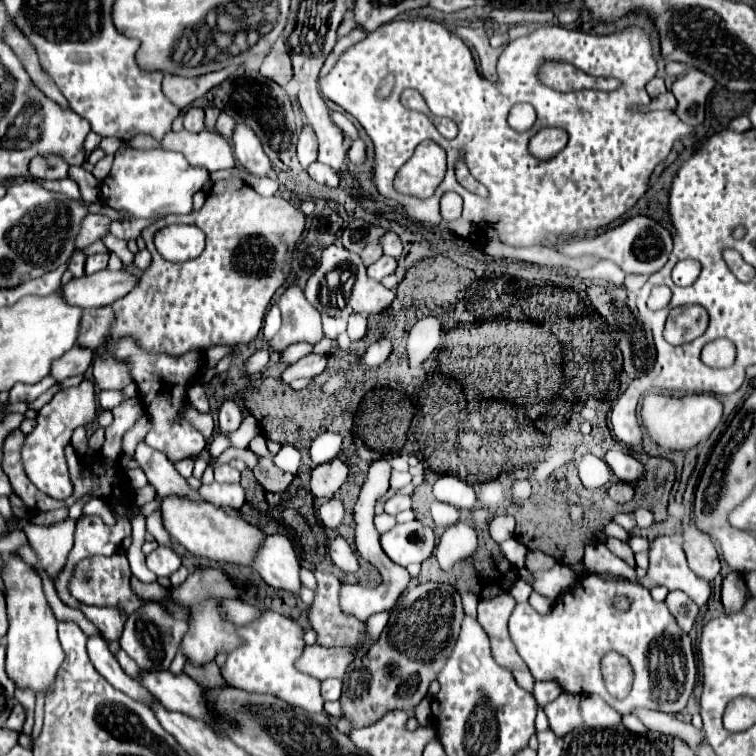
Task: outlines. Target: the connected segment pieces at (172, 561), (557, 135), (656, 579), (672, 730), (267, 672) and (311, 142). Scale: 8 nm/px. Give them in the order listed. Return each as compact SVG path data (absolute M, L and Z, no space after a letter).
M159 546L147 556L147 566L157 576L171 576L181 566L181 558L171 548Z
M543 128L539 130L531 142L529 152L539 160L551 160L557 152L561 152L567 144L567 132L561 128Z
M659 536L649 542L649 568L637 584L649 590L653 586L665 586L669 592L681 590L697 606L703 606L711 596L709 582L691 572L681 542L671 536Z
M636 709L633 713L649 730L659 730L659 732L665 732L665 734L671 734L671 736L677 736L677 738L683 738L693 750L697 750L697 746L703 740L703 732L701 730L695 730L691 724L679 722L675 716L643 709Z
M265 610L259 620L241 626L239 636L245 640L245 644L229 654L225 668L221 670L223 678L231 686L243 688L245 692L279 696L279 700L287 700L287 704L295 704L307 712L325 712L323 698L319 692L321 682L295 668L295 662L305 648L303 628L299 624L277 612Z
M309 124L303 126L299 144L297 144L297 156L303 168L307 168L313 160L317 160L317 136Z

